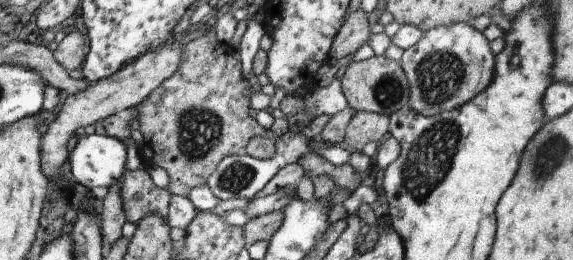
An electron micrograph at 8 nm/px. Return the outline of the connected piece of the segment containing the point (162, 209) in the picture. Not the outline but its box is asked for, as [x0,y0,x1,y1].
[120,168,170,224]

